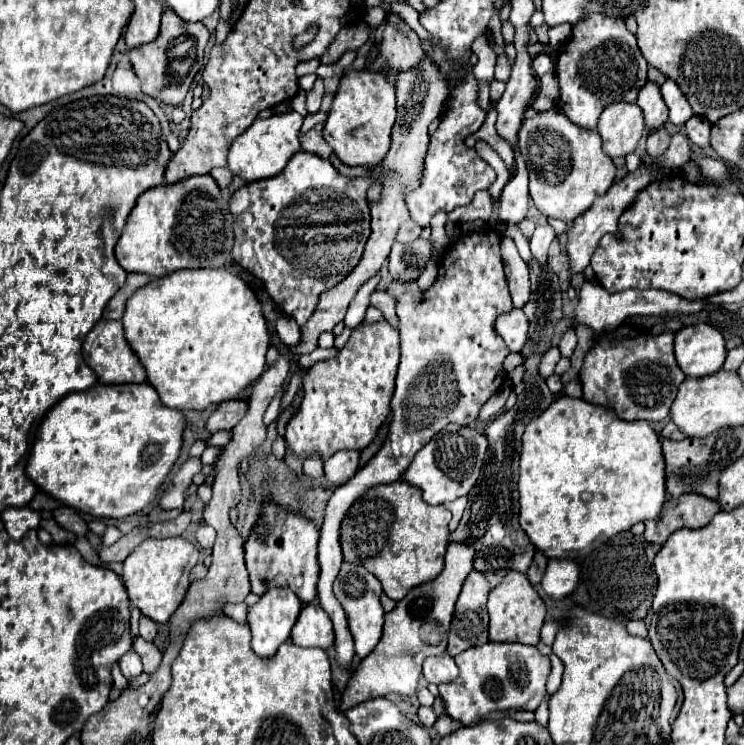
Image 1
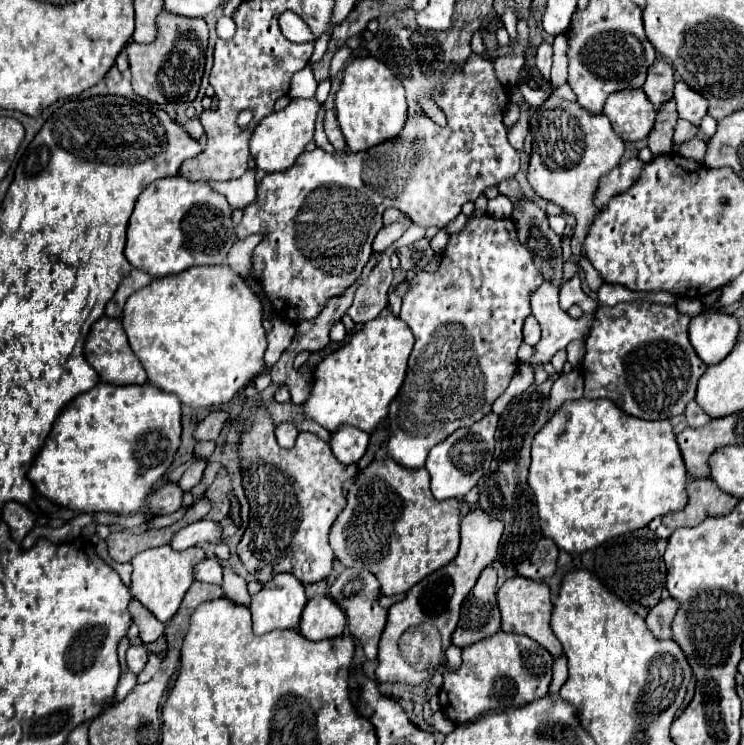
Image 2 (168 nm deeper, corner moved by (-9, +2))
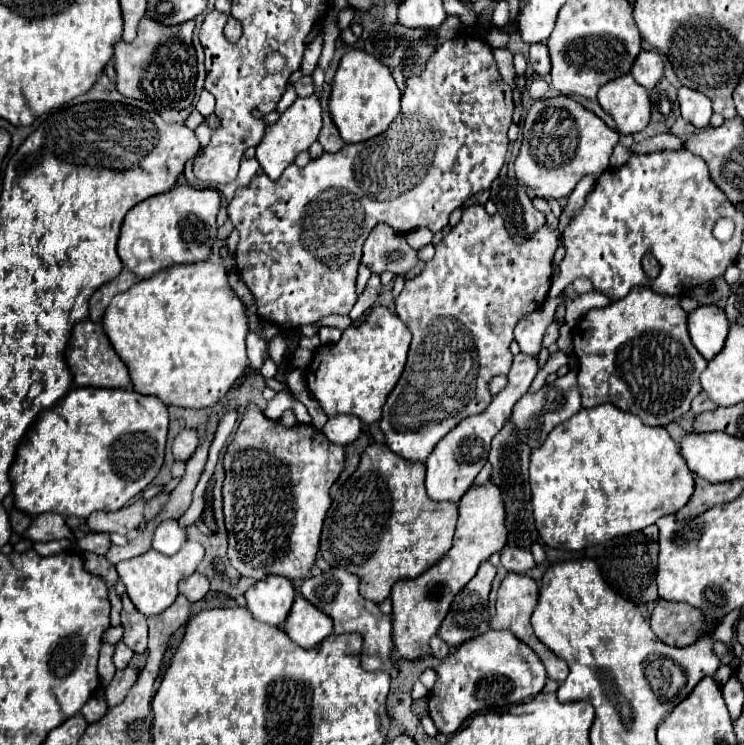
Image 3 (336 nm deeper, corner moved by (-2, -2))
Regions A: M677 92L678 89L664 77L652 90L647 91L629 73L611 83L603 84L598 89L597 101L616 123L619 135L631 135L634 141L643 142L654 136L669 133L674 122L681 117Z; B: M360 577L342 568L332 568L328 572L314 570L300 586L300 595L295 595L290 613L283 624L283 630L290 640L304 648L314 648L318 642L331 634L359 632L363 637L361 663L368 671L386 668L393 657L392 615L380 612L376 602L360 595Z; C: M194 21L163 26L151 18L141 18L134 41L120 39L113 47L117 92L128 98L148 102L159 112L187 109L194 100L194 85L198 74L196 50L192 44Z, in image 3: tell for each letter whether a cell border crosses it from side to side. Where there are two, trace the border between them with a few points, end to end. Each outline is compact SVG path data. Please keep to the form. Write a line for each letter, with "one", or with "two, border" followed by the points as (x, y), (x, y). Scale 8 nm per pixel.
A: two, border (649, 91), (649, 121), (640, 131), (630, 134)
B: two, border (300, 595), (331, 619), (333, 632)
C: one

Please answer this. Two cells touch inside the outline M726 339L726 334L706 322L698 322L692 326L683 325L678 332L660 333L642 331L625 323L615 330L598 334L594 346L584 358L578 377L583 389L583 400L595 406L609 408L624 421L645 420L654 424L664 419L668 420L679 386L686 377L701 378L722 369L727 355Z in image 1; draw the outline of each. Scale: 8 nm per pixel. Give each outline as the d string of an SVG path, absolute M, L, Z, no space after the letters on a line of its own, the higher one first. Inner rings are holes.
M706 322L683 325L675 332L676 361L687 377L701 378L719 372L726 360L726 334Z
M627 323L598 334L578 377L583 400L609 408L624 421L645 420L654 424L668 420L679 386L687 377L676 361L674 340L674 331L652 333Z

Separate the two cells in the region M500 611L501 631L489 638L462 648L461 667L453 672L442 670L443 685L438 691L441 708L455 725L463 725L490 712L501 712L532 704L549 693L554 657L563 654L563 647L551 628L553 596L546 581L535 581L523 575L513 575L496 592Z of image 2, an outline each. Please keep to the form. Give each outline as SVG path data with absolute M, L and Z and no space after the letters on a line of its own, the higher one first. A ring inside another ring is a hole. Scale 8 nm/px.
M513 575L496 592L500 611L501 631L529 636L538 642L554 657L563 654L563 647L551 628L551 615L554 608L553 596L546 581L535 581L523 575Z
M499 631L489 638L462 648L462 663L459 669L453 672L442 670L443 685L438 691L441 708L455 725L463 725L490 712L501 712L508 708L532 704L535 700L550 694L553 659L554 656L550 652L529 636Z

